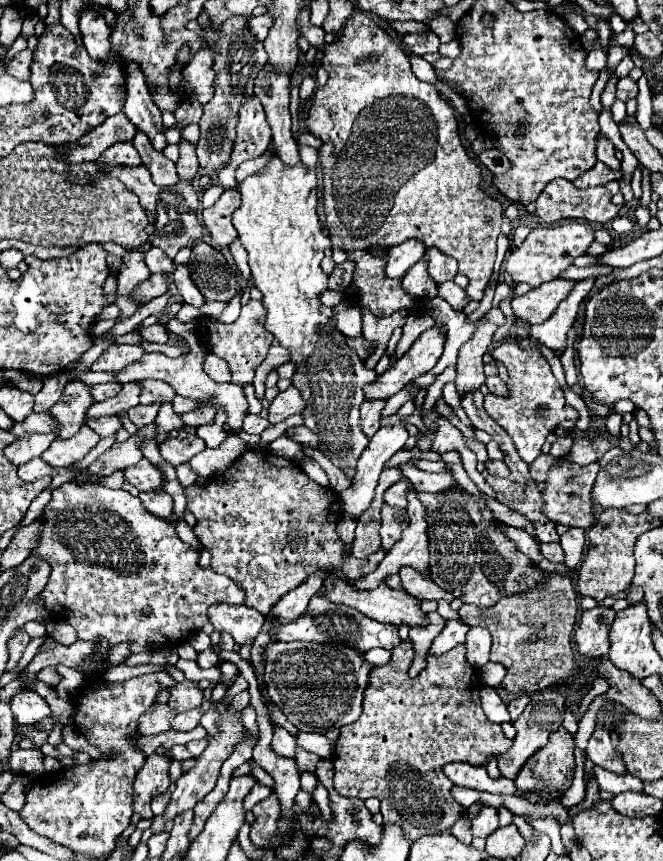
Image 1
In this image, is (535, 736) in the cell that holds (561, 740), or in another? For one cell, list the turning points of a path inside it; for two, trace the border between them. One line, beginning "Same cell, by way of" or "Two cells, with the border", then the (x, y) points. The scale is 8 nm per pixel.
Two cells, with the border (514, 780), (523, 764), (537, 750), (543, 748), (553, 732), (562, 727)

